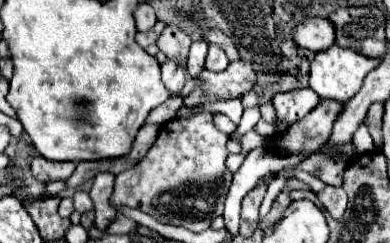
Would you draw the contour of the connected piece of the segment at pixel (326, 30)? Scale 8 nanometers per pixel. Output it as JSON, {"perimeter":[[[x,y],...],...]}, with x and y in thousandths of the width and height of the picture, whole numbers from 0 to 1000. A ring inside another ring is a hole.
{"perimeter":[[[803,70],[803,78],[782,78],[777,95],[767,95],[751,136],[746,136],[751,169],[762,193],[772,202],[792,202],[792,210],[833,210],[838,193],[854,185],[854,95],[844,95],[838,78],[823,70]]]}

